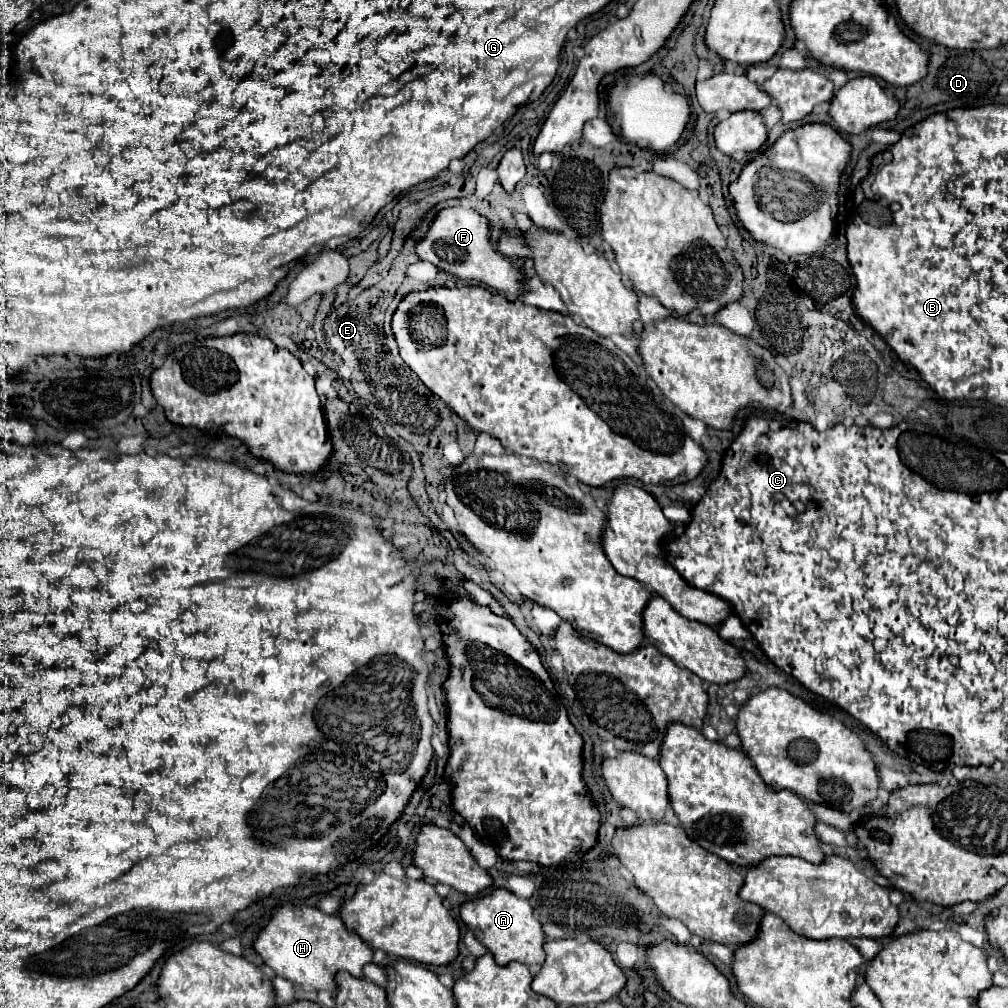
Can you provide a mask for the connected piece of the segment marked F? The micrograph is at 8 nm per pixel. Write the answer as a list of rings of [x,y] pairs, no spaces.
[[[444,208],[436,214],[428,232],[422,240],[416,242],[416,254],[420,260],[428,260],[440,270],[454,274],[460,280],[480,280],[490,288],[496,288],[508,296],[508,300],[516,300],[522,292],[522,264],[512,266],[508,258],[498,254],[488,236],[488,220],[470,208]]]

